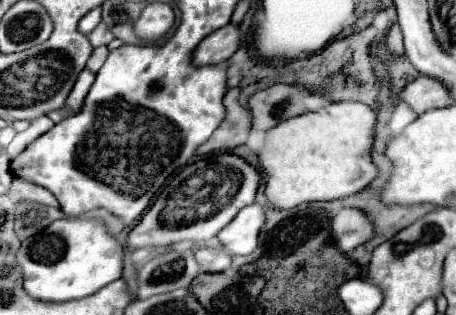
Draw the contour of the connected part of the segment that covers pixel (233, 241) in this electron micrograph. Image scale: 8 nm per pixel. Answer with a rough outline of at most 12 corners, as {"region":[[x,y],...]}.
{"region":[[252,203],[218,233],[230,255],[250,255],[266,223]]}

